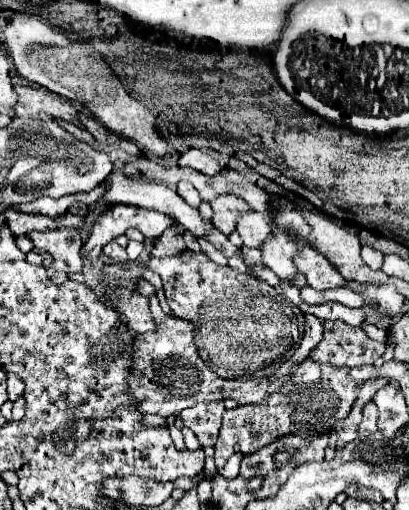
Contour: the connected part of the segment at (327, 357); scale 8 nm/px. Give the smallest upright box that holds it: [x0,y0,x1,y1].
[310,321,386,367]

